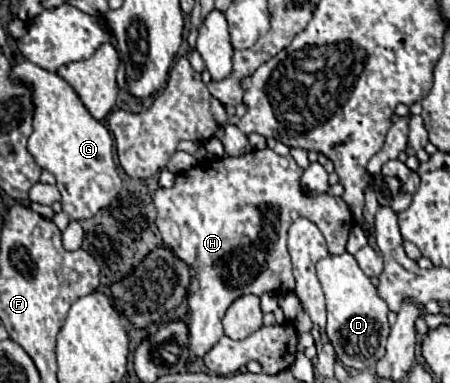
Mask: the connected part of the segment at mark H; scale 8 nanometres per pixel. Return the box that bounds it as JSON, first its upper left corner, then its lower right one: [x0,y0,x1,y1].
[154,149,354,359]

